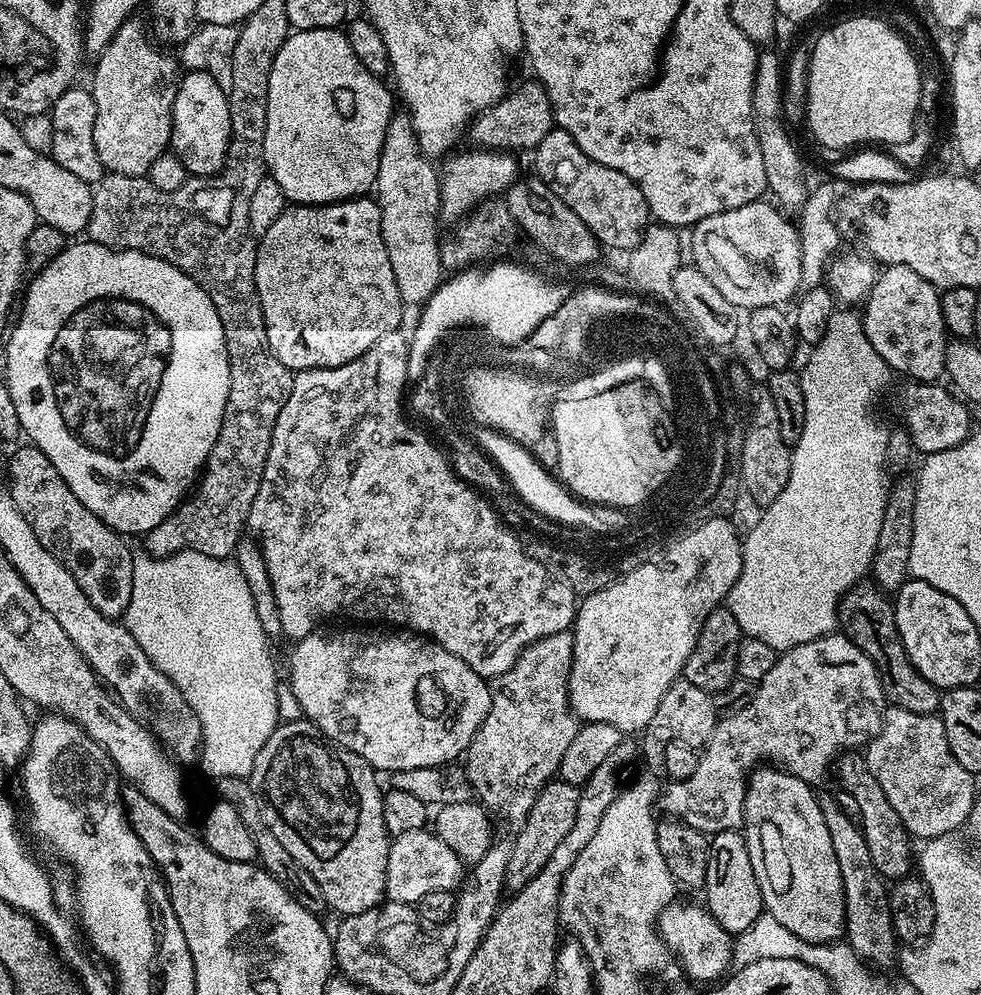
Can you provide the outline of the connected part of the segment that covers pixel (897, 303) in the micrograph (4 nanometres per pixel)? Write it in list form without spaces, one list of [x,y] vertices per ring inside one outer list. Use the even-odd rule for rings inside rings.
[[[887,265],[877,275],[863,308],[864,333],[893,373],[901,372],[916,382],[936,382],[945,375],[944,349],[950,337],[944,327],[940,292],[922,274],[906,266]]]

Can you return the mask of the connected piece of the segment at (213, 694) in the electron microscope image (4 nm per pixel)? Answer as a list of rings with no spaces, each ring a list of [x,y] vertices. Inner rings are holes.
[[[194,550],[173,552],[159,558],[147,554],[137,555],[134,559],[134,590],[130,606],[122,617],[122,623],[130,630],[130,634],[134,634],[134,642],[138,642],[142,650],[146,650],[146,658],[150,658],[150,662],[158,666],[158,670],[162,670],[162,674],[166,674],[166,678],[170,678],[170,682],[178,686],[178,690],[182,690],[186,702],[194,710],[202,730],[202,743],[198,753],[198,765],[200,764],[201,770],[213,781],[218,778],[251,777],[254,758],[258,758],[262,746],[266,746],[266,738],[270,738],[276,725],[281,723],[278,714],[280,684],[278,679],[276,680],[276,664],[272,661],[272,648],[268,645],[271,644],[270,637],[262,630],[262,622],[258,622],[258,613],[254,610],[254,594],[250,594],[250,586],[246,586],[246,578],[242,578],[242,570],[236,565],[235,559],[219,560],[210,558],[210,554],[198,554]]]

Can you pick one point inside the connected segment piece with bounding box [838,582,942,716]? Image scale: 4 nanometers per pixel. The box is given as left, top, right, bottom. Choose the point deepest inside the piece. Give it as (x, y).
(866, 616)

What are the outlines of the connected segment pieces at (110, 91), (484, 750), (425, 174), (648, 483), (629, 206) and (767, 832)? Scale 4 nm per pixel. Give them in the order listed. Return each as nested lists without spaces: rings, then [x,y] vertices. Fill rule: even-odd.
[[[129,18],[116,31],[110,43],[95,57],[96,69],[92,72],[92,84],[90,83],[96,111],[94,114],[94,150],[98,150],[98,158],[108,172],[147,177],[154,158],[158,158],[158,154],[169,151],[172,142],[174,96],[182,75],[182,68],[177,57],[172,56],[159,52],[148,41],[143,26],[136,21],[136,18]]]
[[[571,631],[550,634],[527,644],[517,656],[514,666],[491,681],[492,705],[466,753],[468,780],[476,791],[475,799],[489,813],[497,817],[500,815],[511,826],[523,824],[544,785],[559,773],[562,754],[566,754],[574,734],[582,727],[568,705],[568,679],[573,658],[574,638]]]
[[[406,112],[395,113],[387,126],[386,138],[383,140],[374,194],[380,210],[382,240],[390,257],[390,266],[393,267],[399,296],[404,304],[410,308],[424,305],[444,280],[444,271],[441,266],[440,236],[436,234],[436,222],[440,220],[440,179],[437,167],[433,167],[431,164],[433,164],[431,159],[418,146],[412,119]]]
[[[633,382],[620,385],[617,388],[606,390],[605,393],[593,394],[590,398],[575,399],[573,401],[558,401],[552,405],[552,433],[558,442],[558,466],[555,471],[558,473],[559,479],[562,481],[565,488],[572,495],[579,497],[580,500],[587,502],[590,505],[604,504],[607,501],[613,502],[615,507],[621,504],[630,504],[633,501],[640,500],[640,497],[645,496],[649,489],[655,488],[660,484],[660,480],[664,479],[665,473],[669,472],[669,468],[676,462],[676,444],[673,443],[672,432],[669,431],[668,420],[665,419],[664,413],[657,407],[655,400],[651,400],[650,396],[644,396],[648,390],[640,392],[644,386],[643,383]]]
[[[555,126],[550,134],[546,134],[546,138],[542,138],[534,150],[534,156],[535,175],[546,187],[554,190],[554,194],[558,194],[558,198],[562,198],[562,202],[566,202],[566,206],[570,206],[570,210],[582,218],[582,222],[586,222],[594,238],[605,249],[617,248],[621,254],[627,254],[638,246],[650,223],[650,213],[646,198],[642,198],[642,190],[638,190],[638,186],[626,178],[626,174],[610,166],[602,166],[602,162],[594,162],[594,158],[585,154],[578,142],[566,134],[566,130]]]
[[[776,766],[757,767],[748,778],[748,789],[746,790],[746,798],[744,799],[744,823],[742,825],[742,831],[744,840],[747,842],[748,849],[750,850],[750,862],[754,866],[754,874],[758,878],[758,886],[762,890],[765,913],[778,918],[778,922],[782,922],[782,926],[786,926],[786,930],[791,930],[792,933],[798,934],[798,938],[802,938],[806,942],[831,944],[839,941],[844,936],[842,874],[838,870],[838,858],[834,858],[834,846],[830,842],[830,830],[826,830],[826,818],[822,818],[820,800],[812,792],[815,792],[813,785],[806,783],[801,776],[793,776],[791,771],[781,770]]]

